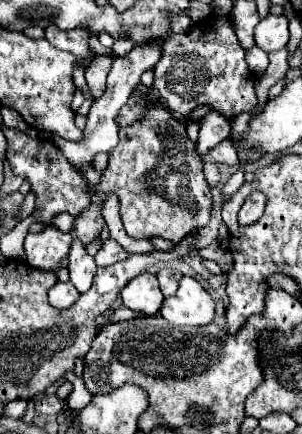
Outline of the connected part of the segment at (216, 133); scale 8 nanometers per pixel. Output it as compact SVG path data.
M211 109L211 113L207 113L201 119L201 131L199 131L199 141L197 141L199 155L209 153L213 145L217 145L223 139L229 139L229 135L231 135L231 119L225 117L221 111Z

